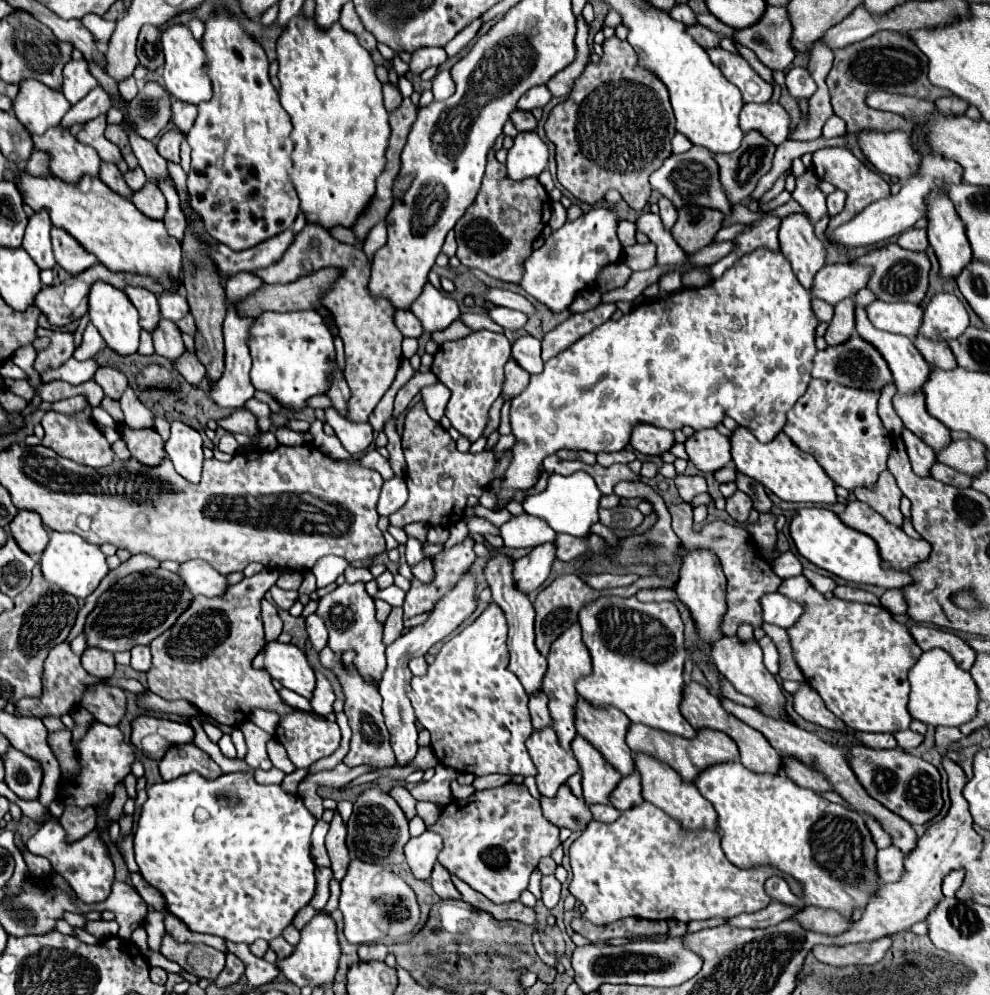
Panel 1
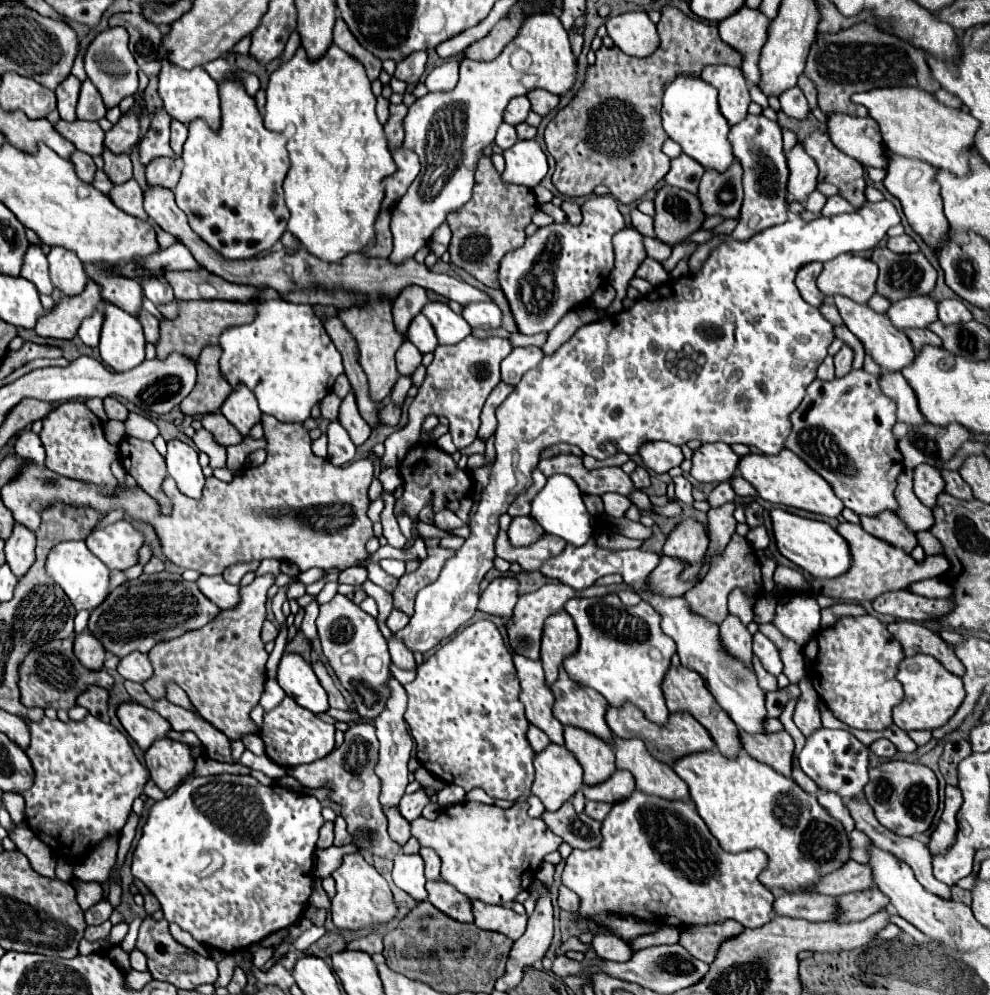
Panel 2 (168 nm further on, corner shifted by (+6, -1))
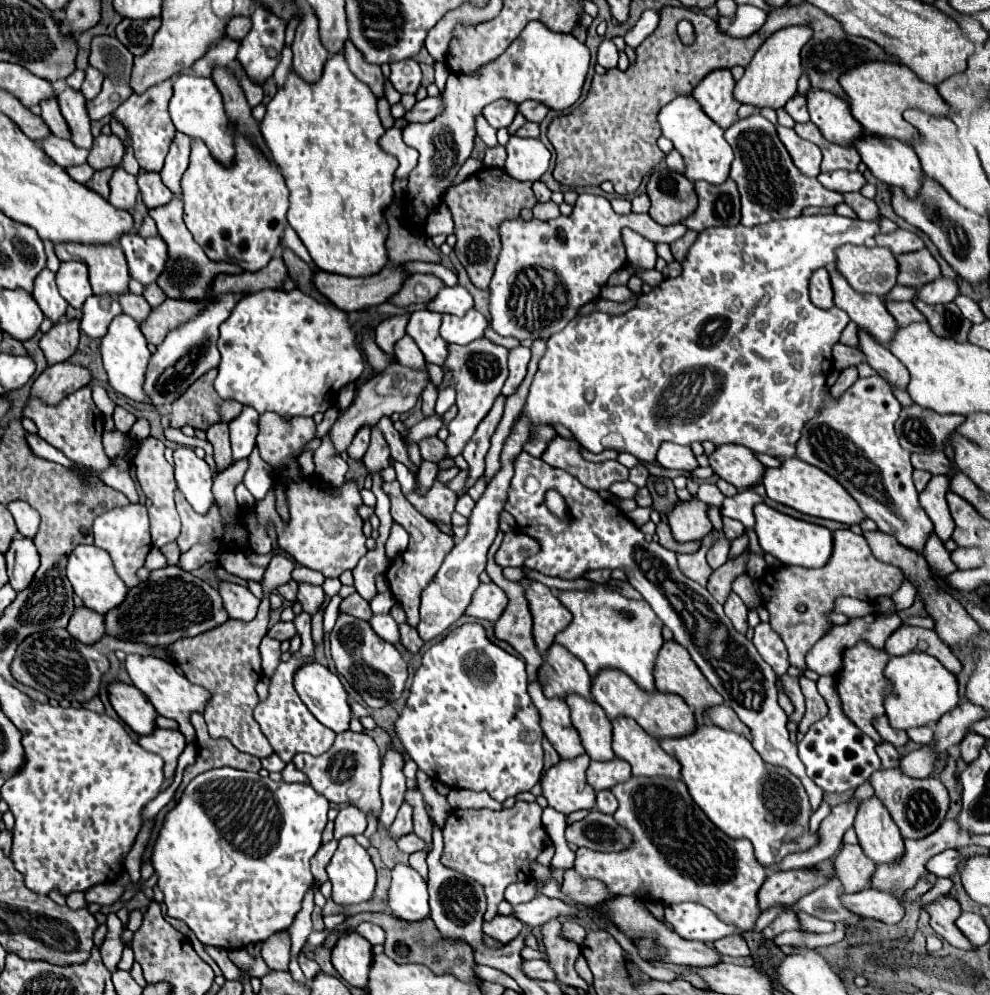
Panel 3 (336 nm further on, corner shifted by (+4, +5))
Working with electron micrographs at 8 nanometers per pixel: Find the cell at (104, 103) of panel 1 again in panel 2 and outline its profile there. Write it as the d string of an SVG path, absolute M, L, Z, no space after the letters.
M90 80L82 82L76 114L78 114L80 120L100 120L100 118L106 116L104 100L102 100L100 92L94 88L94 84Z

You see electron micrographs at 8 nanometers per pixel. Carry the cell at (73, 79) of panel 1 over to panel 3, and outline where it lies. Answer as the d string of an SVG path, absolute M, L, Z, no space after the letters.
M66 88L62 94L58 94L60 100L60 110L62 116L70 128L70 142L76 148L86 148L91 150L94 137L90 134L90 120L88 114L84 112L86 98L82 92L74 92L72 88Z

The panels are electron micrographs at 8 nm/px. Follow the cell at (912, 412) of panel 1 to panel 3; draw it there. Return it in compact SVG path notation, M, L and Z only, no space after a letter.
M858 328L858 348L862 350L866 362L880 374L884 376L884 380L888 380L890 384L898 386L898 388L906 388L908 386L908 370L904 368L904 364L900 364L900 360L896 360L896 356L882 344L878 344L868 332Z

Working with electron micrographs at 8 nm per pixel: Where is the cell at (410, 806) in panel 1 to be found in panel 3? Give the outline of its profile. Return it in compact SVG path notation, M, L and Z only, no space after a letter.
M408 834L408 836L404 836L404 840L398 840L396 844L398 844L398 848L400 848L402 852L406 852L406 854L414 854L414 852L418 852L418 850L426 850L424 840L420 840L416 834Z

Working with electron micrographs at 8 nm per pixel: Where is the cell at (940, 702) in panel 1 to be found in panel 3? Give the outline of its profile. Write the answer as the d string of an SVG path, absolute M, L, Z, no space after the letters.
M910 652L906 656L890 658L884 668L884 678L892 684L892 690L884 696L884 708L890 726L896 730L934 726L944 712L950 712L958 704L956 676L948 674L944 666L930 654Z

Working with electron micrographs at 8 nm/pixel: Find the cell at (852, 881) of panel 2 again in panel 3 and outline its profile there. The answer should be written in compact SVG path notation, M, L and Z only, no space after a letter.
M824 860L816 866L818 870L788 870L788 872L770 872L766 876L766 882L758 890L758 908L760 912L766 912L774 906L792 906L796 900L806 896L808 892L822 886L828 876L832 874L834 862Z

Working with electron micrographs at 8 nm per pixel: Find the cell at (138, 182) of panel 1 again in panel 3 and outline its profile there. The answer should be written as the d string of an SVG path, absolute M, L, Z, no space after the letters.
M78 164L78 166L70 166L70 168L66 168L66 172L68 172L68 176L72 178L72 180L76 180L76 182L80 182L80 184L84 184L84 182L88 182L90 178L92 178L92 168L88 166L88 164Z

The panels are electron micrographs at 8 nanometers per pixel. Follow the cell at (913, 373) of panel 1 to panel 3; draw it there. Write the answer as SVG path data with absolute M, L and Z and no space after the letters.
M838 270L830 272L830 282L834 290L834 304L842 308L858 328L870 332L880 344L888 346L898 326L886 310L884 300L874 294L856 292Z

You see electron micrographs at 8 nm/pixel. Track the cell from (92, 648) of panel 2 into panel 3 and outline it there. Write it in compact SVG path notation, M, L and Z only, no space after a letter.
M86 606L74 608L68 622L68 632L80 642L96 642L104 634L104 616Z

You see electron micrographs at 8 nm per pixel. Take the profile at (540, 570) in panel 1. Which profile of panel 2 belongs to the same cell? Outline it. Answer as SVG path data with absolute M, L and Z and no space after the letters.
M500 576L488 584L484 594L480 596L478 610L496 616L512 616L512 610L518 602L520 582L516 576Z

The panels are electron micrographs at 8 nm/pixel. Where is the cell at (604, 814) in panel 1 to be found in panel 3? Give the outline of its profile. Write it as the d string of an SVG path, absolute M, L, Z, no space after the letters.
M600 790L596 798L596 808L604 814L614 814L618 810L618 800L610 790Z

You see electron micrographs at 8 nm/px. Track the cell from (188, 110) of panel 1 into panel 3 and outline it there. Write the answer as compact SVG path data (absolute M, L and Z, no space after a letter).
M178 132L176 134L176 140L172 142L172 148L170 148L168 156L166 156L166 164L164 164L162 172L160 172L164 186L174 196L180 196L182 194L180 180L182 180L188 164L190 164L190 140L182 132Z

